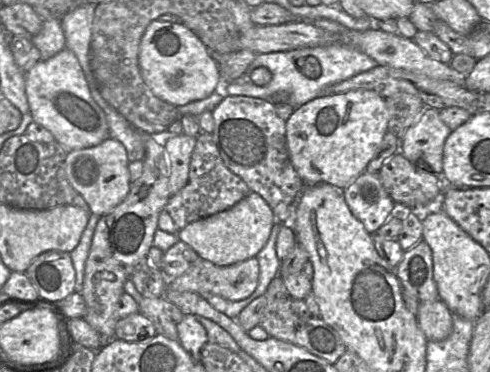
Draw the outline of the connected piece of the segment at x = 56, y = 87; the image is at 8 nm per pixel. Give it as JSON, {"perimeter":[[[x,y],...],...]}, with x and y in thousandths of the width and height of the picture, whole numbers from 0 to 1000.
{"perimeter":[[[139,129],[129,132],[98,161],[78,164],[49,196],[49,207],[65,328],[73,328],[100,349],[112,376],[137,406],[190,395],[224,371],[214,306],[188,263],[167,180],[153,145]]]}

